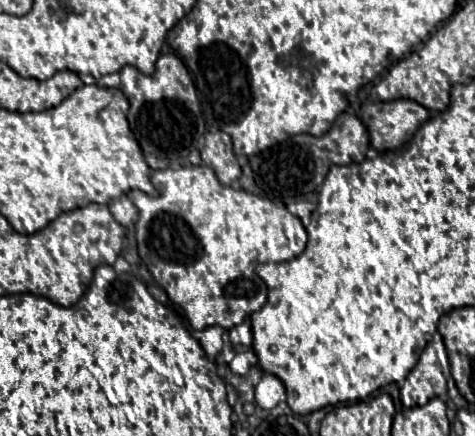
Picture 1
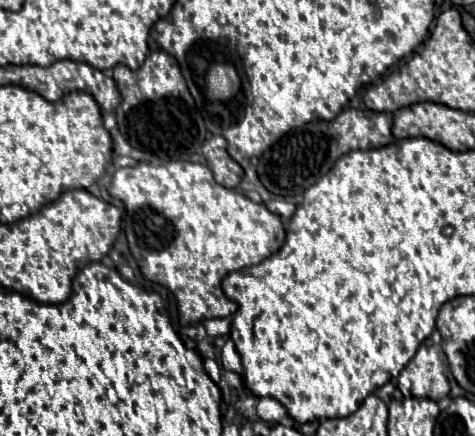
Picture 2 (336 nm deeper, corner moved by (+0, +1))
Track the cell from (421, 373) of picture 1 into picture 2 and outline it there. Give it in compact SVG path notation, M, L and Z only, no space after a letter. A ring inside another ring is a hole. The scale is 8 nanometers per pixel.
M431 339L423 341L417 349L415 357L409 361L409 365L403 369L397 378L397 388L405 398L416 397L439 401L441 397L447 397L450 393L449 379L445 375L448 370L446 355L440 345L434 344Z

